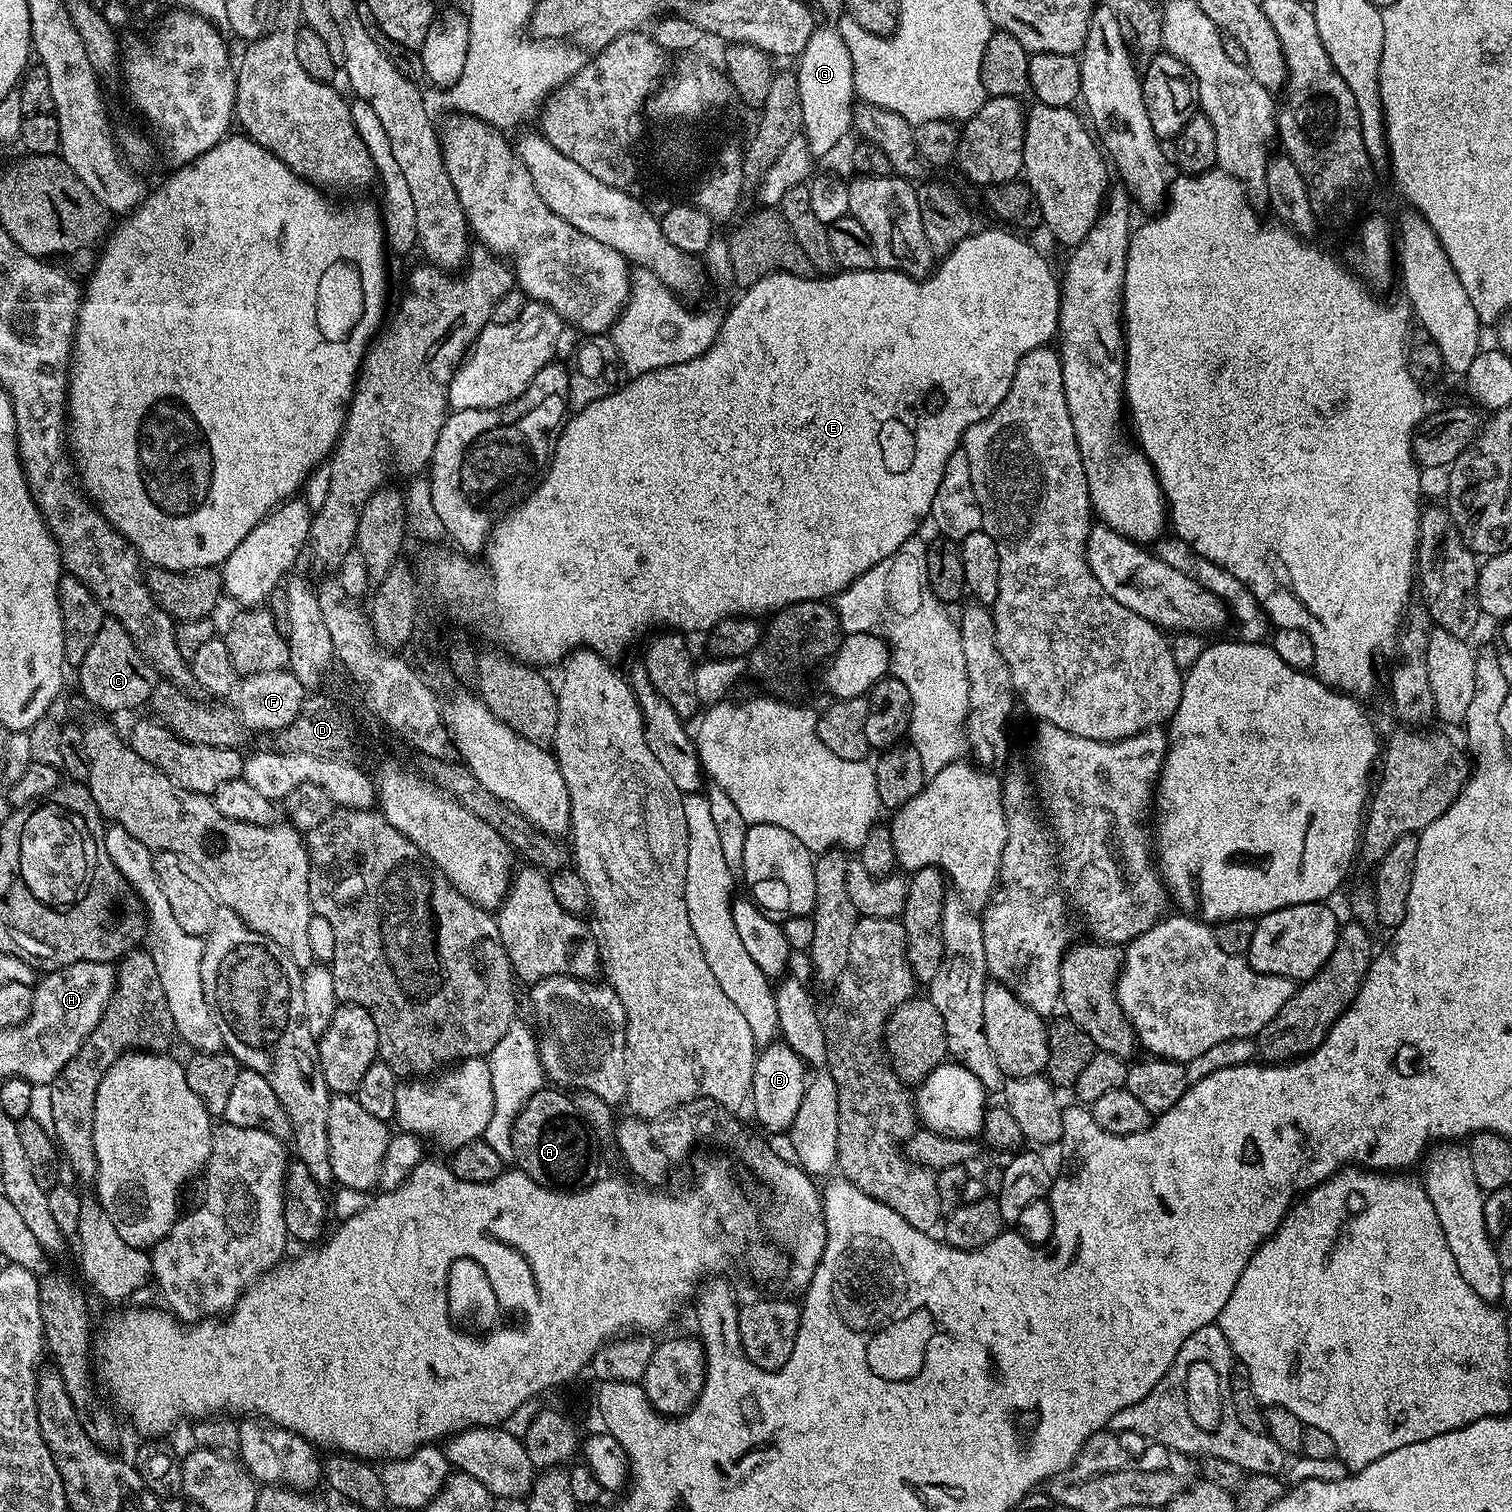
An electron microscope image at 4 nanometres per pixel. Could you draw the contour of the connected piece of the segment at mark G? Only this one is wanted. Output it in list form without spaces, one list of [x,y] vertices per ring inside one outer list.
[[[818,26],[812,32],[810,41],[797,57],[796,63],[798,66],[796,66],[795,74],[799,100],[802,102],[802,122],[804,123],[802,135],[804,141],[808,143],[808,149],[812,152],[813,157],[820,158],[827,152],[834,151],[843,142],[844,135],[853,131],[853,104],[856,95],[853,90],[853,63],[850,59],[850,50],[847,49],[839,29]]]

